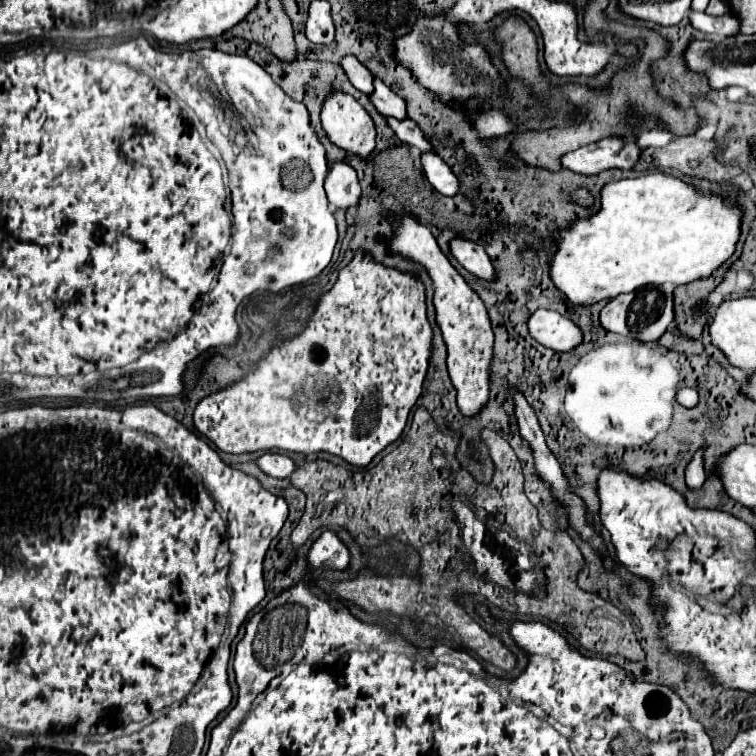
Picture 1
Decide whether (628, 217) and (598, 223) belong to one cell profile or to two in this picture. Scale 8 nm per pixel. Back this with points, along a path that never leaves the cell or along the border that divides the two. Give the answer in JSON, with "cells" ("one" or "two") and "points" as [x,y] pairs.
{"cells":"one","points":[[613,223]]}

